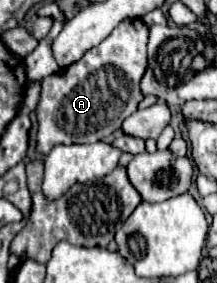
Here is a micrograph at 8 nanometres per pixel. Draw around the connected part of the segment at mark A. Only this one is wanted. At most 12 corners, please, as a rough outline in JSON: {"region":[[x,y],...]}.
{"region":[[125,19],[41,81],[37,153],[97,143],[143,99],[149,29]]}

